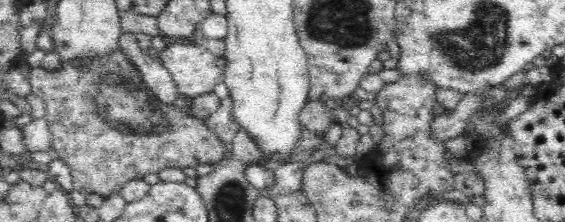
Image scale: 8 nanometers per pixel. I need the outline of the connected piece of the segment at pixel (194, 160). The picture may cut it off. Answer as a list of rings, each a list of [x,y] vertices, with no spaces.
[[[118,47],[118,50],[112,50],[112,52],[104,54],[104,56],[99,56],[98,54],[92,56],[92,58],[91,56],[84,56],[84,58],[80,58],[79,63],[72,63],[69,60],[61,58],[61,65],[57,69],[33,68],[30,73],[30,84],[31,95],[39,97],[46,105],[47,113],[45,114],[45,119],[49,126],[50,136],[52,137],[53,149],[59,155],[59,160],[62,160],[70,168],[74,189],[84,195],[97,193],[106,198],[113,193],[119,193],[126,182],[135,179],[140,180],[145,174],[150,172],[156,174],[159,170],[165,168],[182,169],[195,167],[199,163],[212,165],[220,162],[228,154],[228,144],[218,140],[216,134],[204,126],[202,119],[184,114],[177,106],[166,106],[154,96],[148,85],[142,80],[142,75],[136,69],[136,65],[129,60],[129,57],[121,47]]]

